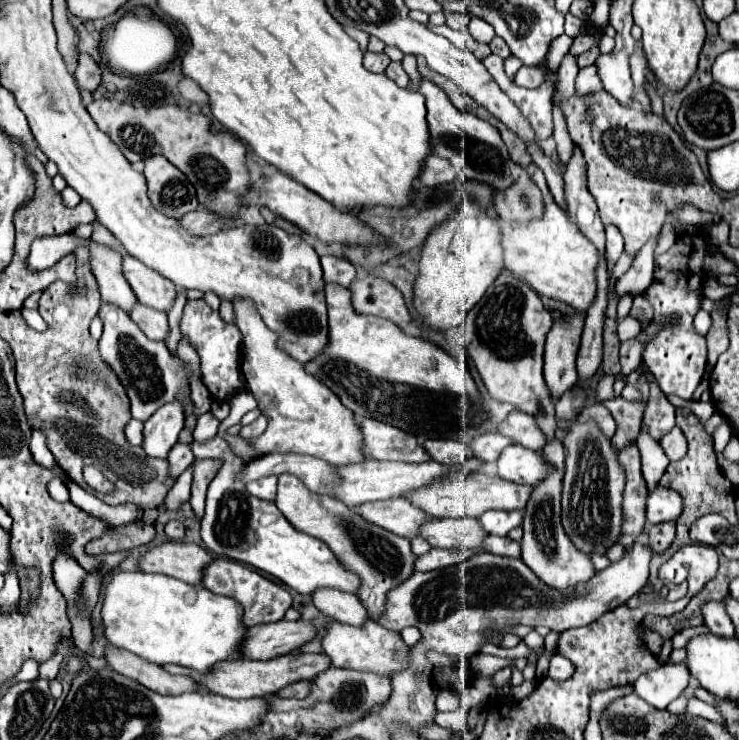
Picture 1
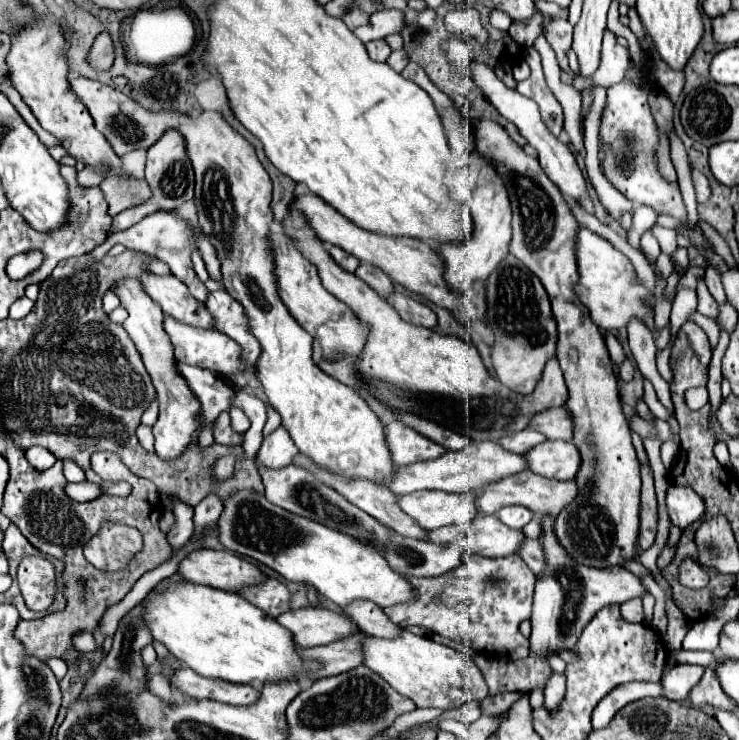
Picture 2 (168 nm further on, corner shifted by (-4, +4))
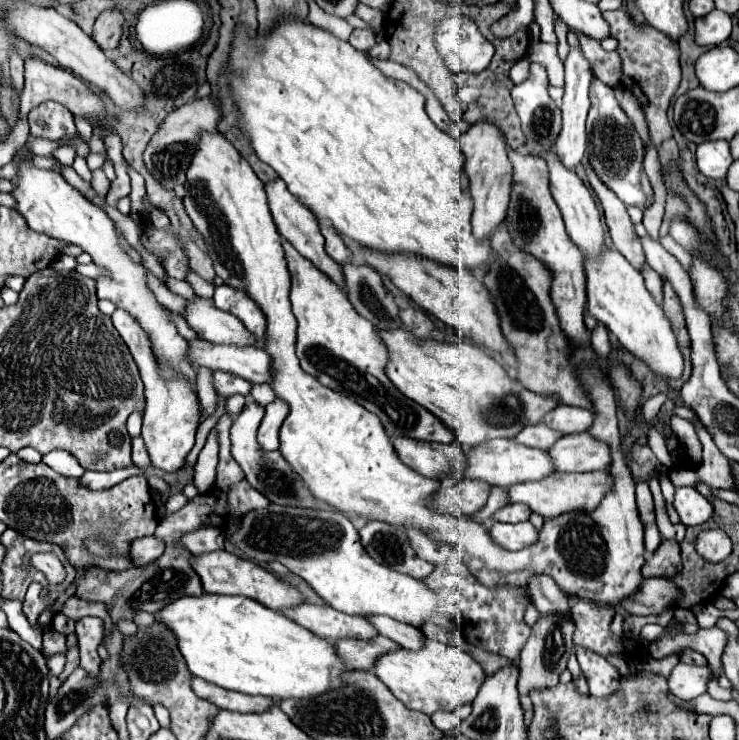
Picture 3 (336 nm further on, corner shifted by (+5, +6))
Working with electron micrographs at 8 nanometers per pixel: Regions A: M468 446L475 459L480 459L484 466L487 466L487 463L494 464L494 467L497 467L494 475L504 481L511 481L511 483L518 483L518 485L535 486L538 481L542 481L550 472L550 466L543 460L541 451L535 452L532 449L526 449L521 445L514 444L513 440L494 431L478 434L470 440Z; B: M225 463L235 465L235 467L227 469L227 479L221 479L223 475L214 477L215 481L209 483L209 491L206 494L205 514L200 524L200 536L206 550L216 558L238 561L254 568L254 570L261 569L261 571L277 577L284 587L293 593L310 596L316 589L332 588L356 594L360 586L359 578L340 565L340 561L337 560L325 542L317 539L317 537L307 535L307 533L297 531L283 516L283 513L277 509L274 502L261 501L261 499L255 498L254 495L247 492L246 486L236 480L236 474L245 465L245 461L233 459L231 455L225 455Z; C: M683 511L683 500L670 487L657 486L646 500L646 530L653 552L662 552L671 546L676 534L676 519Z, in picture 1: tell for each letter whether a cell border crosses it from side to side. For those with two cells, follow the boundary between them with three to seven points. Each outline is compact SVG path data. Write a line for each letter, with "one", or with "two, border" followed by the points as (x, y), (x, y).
A: two, border (513, 444), (510, 443), (493, 463)
B: one
C: two, border (675, 521), (666, 520), (650, 524), (647, 527)

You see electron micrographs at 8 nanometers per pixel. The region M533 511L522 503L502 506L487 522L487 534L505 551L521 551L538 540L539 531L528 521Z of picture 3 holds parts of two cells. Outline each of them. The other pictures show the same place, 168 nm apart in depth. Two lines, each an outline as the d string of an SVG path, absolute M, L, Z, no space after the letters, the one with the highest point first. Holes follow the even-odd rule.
M512 503L502 506L493 514L492 520L501 523L516 524L528 521L533 511L527 505L522 503Z
M490 520L487 522L487 534L495 546L505 551L521 551L539 537L539 531L530 521L511 524Z

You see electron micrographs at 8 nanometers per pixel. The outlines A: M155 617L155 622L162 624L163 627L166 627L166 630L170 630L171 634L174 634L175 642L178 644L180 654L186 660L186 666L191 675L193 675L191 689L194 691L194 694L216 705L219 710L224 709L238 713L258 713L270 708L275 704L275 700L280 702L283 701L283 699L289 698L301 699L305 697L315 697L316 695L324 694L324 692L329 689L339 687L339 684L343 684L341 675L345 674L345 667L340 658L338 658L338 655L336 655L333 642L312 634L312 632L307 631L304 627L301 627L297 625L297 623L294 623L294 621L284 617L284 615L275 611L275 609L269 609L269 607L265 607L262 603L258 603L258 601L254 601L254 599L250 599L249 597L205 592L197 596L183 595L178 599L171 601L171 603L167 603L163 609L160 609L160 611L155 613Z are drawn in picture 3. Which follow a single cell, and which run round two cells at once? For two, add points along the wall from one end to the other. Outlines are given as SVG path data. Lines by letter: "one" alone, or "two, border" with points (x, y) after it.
A: two, border (193, 676), (198, 676), (214, 685), (230, 690), (246, 694), (269, 696), (274, 700)

